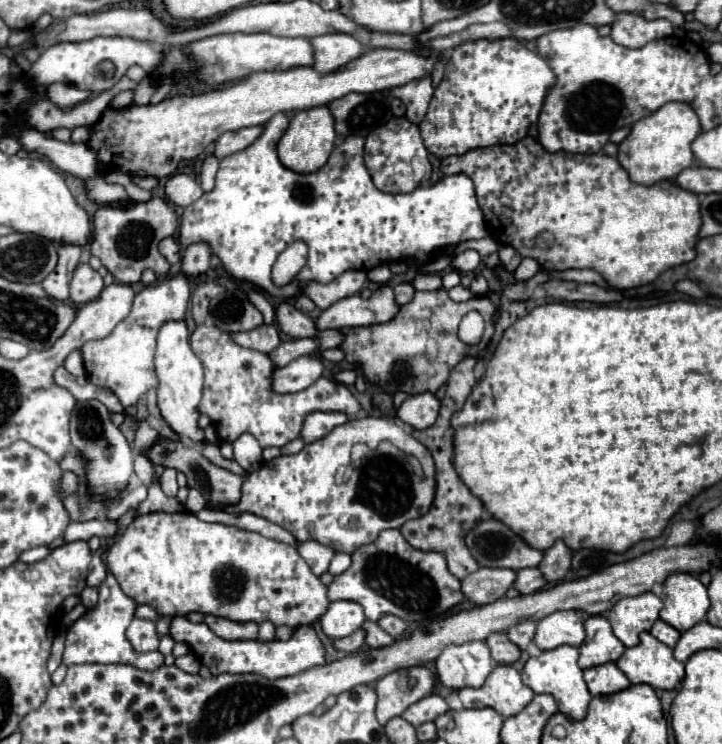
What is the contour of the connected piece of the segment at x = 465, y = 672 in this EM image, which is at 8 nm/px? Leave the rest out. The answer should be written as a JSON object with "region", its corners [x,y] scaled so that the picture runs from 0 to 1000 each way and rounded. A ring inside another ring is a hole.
{"region":[[[672,863],[619,868],[602,887],[611,919],[627,927],[639,927],[647,922],[663,925],[683,895],[686,890]]]}

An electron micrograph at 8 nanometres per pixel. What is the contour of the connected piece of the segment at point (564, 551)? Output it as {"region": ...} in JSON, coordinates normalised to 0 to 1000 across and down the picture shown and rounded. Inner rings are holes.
{"region":[[[771,726],[763,737],[752,742],[752,753],[747,755],[744,763],[749,766],[749,774],[755,777],[755,782],[769,785],[783,774],[788,758],[791,758],[791,742],[777,726]]]}

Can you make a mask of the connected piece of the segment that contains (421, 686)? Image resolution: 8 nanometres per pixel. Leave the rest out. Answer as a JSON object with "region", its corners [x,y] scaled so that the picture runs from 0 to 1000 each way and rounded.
{"region":[[[569,895],[553,903],[530,909],[522,922],[522,968],[536,973],[536,968],[555,962],[575,941],[597,933],[600,906],[589,895]]]}

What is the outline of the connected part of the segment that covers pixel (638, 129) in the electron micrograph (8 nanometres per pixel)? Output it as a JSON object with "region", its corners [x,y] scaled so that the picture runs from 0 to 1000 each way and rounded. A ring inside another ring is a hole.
{"region":[[[924,137],[910,151],[877,167],[871,183],[857,194],[855,215],[880,247],[907,247],[916,242],[932,242],[943,228],[960,220],[957,191],[968,177],[968,159],[963,156],[954,140]]]}

